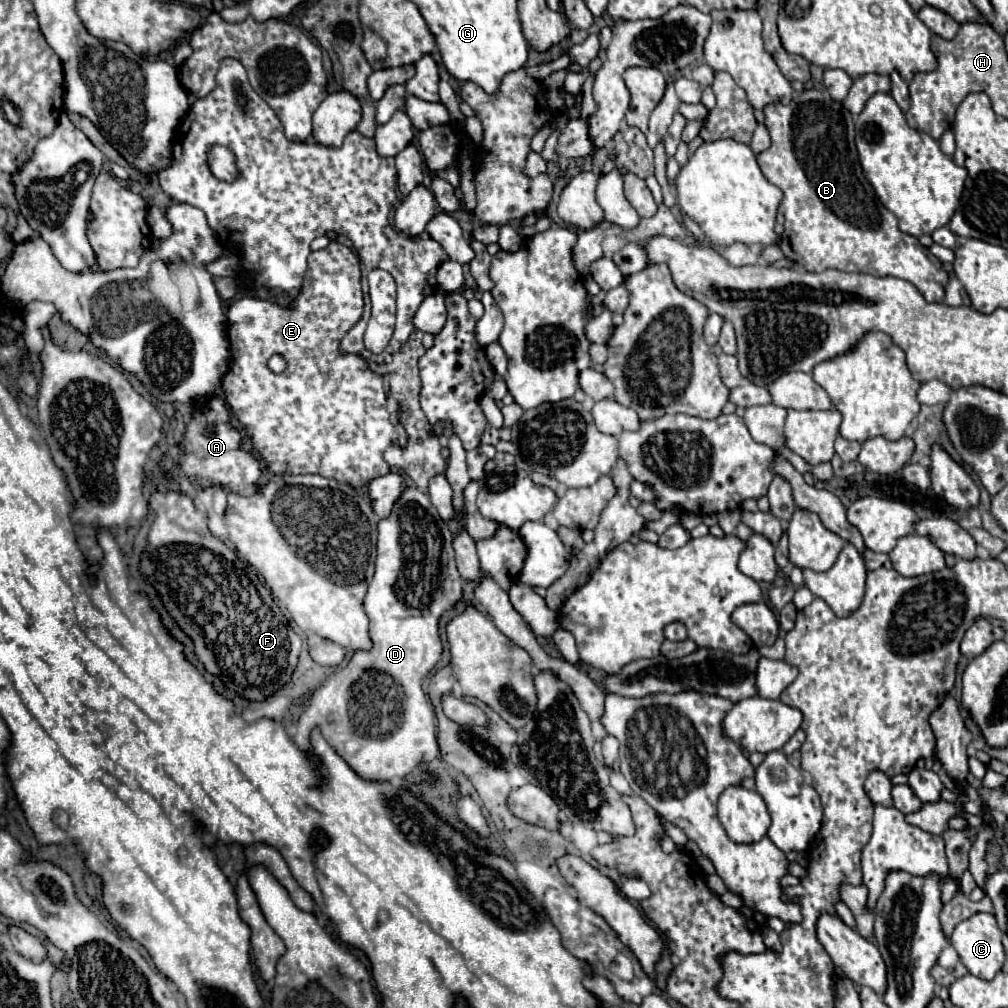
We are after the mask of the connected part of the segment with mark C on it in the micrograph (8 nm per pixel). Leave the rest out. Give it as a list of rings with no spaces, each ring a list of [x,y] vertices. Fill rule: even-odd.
[[[976,913],[958,923],[950,941],[960,955],[960,961],[974,977],[990,981],[1002,969],[1002,931],[998,931],[992,913]]]

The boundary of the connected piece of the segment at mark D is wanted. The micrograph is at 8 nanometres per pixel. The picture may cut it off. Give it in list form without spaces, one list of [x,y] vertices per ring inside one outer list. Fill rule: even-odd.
[[[404,487],[400,499],[392,507],[390,517],[378,521],[376,547],[376,573],[364,599],[364,611],[370,619],[370,637],[374,647],[372,651],[356,651],[344,669],[332,673],[330,679],[312,693],[312,699],[302,717],[297,722],[287,724],[286,731],[298,749],[308,755],[308,745],[302,745],[302,737],[308,737],[312,729],[318,727],[332,749],[362,779],[384,783],[392,779],[404,779],[414,767],[440,755],[434,725],[436,715],[430,699],[426,699],[422,681],[440,661],[442,641],[438,623],[442,611],[454,607],[456,601],[462,599],[462,577],[456,571],[452,533],[448,525],[440,519],[438,511],[430,503],[430,497],[416,487]],[[406,599],[414,599],[414,607]]]

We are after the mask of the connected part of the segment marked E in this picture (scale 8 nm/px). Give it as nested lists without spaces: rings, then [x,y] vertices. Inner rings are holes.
[[[332,241],[326,249],[310,253],[304,287],[298,299],[292,301],[292,309],[248,295],[230,305],[228,337],[232,369],[222,379],[224,395],[234,417],[252,437],[254,449],[268,461],[268,467],[274,473],[316,473],[358,489],[374,477],[390,473],[390,467],[384,461],[384,449],[388,443],[396,443],[400,447],[406,445],[402,425],[388,411],[388,391],[384,387],[384,379],[372,373],[360,355],[342,355],[338,351],[346,331],[352,329],[362,317],[362,309],[364,303],[358,259],[346,245],[336,241]],[[274,353],[282,355],[288,363],[282,373],[272,373],[266,367],[266,361]]]

